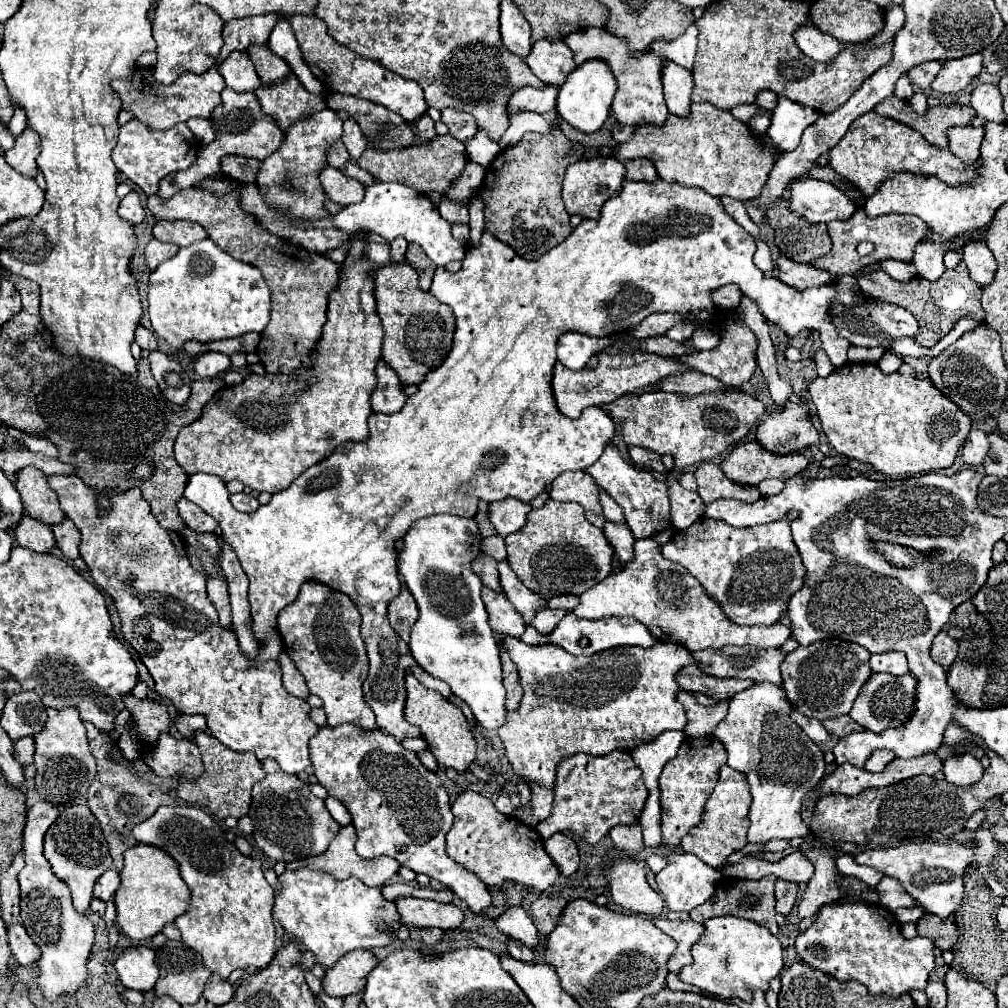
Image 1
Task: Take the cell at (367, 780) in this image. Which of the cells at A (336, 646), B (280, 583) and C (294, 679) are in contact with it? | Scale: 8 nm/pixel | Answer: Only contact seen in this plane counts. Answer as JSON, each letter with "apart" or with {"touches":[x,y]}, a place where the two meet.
{"A":{"touches":[351,724]},"B":{"touches":[308,744]},"C":"apart"}

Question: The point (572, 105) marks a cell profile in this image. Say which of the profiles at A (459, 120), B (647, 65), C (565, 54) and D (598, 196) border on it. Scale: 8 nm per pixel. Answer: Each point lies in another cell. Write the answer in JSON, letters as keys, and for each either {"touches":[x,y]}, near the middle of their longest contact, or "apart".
{"A":"apart","B":{"touches":[612,73]},"C":{"touches":[567,75]},"D":"apart"}

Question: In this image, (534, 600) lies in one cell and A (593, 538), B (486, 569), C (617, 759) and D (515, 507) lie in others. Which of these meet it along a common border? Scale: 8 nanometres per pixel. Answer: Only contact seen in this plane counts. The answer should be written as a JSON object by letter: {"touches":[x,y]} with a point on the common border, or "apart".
{"A":{"touches":[523,583]},"B":{"touches":[499,579]},"C":"apart","D":"apart"}

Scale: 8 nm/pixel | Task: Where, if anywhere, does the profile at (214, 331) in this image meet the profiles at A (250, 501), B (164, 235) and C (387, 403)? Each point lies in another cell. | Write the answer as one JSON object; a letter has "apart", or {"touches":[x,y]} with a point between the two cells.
{"A":"apart","B":{"touches":[194,242]},"C":"apart"}

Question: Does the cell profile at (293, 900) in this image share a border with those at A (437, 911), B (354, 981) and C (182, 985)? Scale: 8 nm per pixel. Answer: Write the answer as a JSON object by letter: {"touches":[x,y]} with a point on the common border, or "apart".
{"A":{"touches":[398,912]},"B":{"touches":[346,953]},"C":"apart"}

